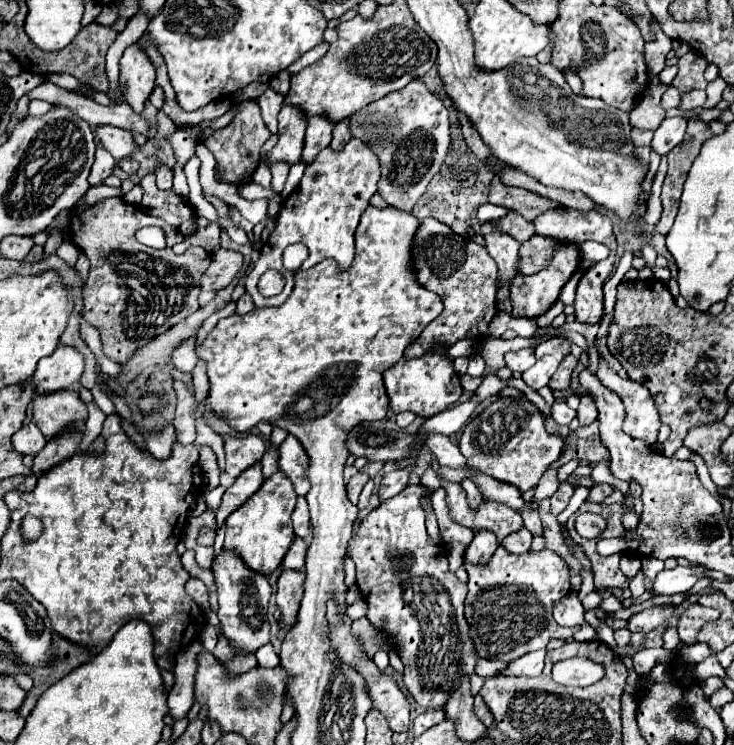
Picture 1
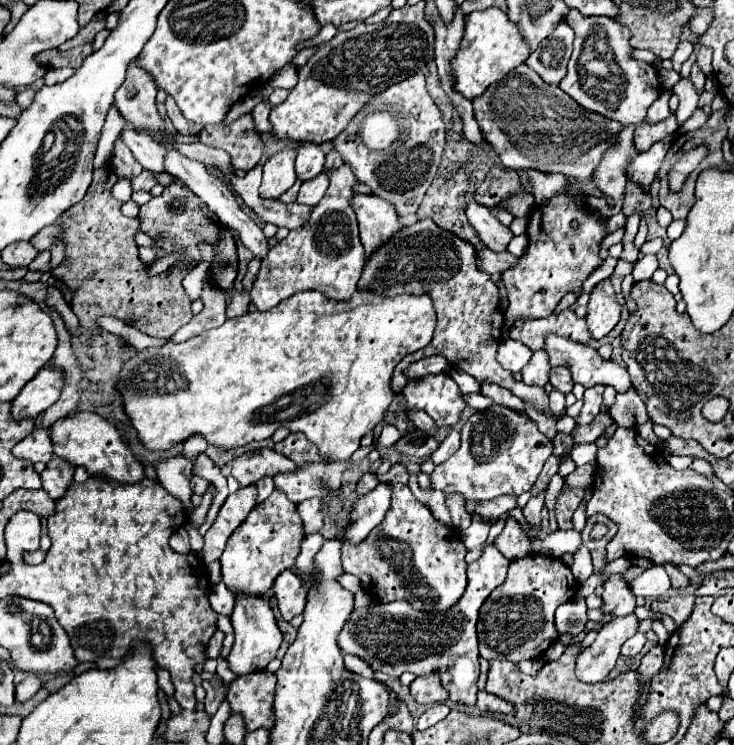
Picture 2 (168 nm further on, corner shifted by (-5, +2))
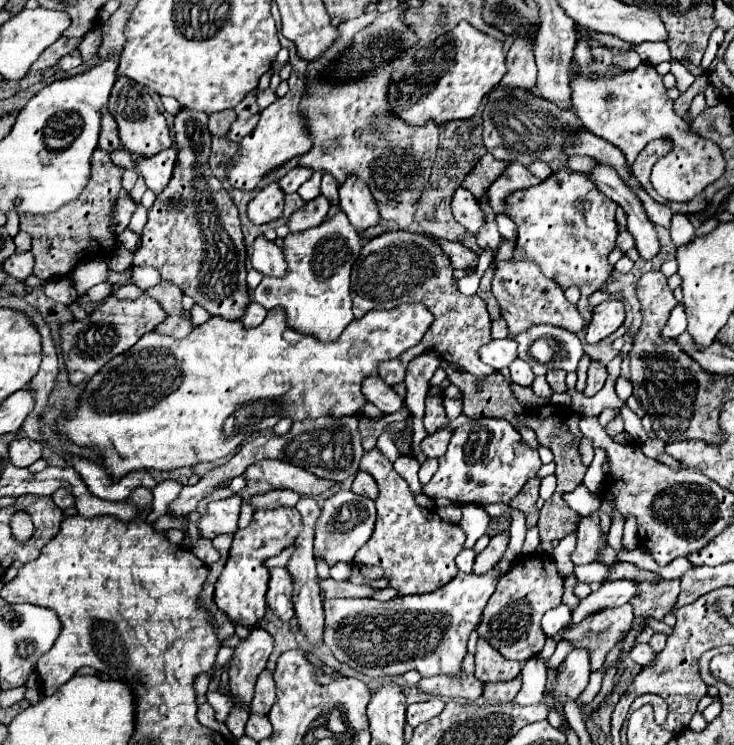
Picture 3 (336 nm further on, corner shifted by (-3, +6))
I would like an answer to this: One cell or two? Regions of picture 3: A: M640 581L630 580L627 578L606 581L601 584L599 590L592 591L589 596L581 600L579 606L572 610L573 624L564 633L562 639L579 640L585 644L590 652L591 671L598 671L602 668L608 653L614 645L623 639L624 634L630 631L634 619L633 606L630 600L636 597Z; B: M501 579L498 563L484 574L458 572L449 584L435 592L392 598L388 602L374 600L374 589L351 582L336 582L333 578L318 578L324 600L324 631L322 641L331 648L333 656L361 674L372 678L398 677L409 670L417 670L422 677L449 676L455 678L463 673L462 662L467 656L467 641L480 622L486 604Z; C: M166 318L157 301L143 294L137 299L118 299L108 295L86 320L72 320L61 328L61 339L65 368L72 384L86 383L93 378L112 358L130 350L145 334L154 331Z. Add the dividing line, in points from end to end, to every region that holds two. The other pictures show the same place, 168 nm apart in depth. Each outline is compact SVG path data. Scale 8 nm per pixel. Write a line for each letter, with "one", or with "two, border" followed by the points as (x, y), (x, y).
A: two, border (629, 603), (605, 607), (573, 623)
B: two, border (370, 597), (347, 598), (324, 599)
C: one

